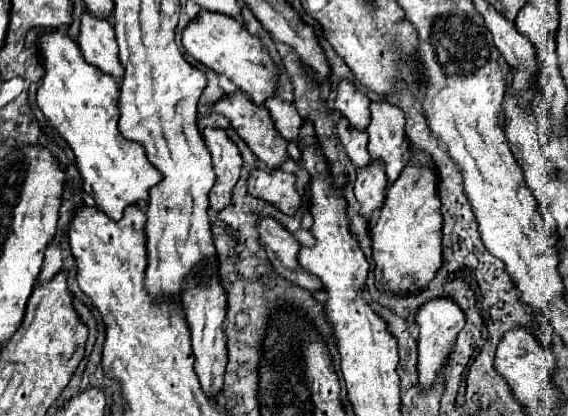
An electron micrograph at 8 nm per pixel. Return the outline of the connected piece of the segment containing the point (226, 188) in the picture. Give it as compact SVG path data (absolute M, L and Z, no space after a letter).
M207 126L203 130L203 138L207 142L207 148L213 158L213 170L215 170L215 184L209 192L209 206L213 212L223 210L231 202L233 186L239 178L239 170L243 166L243 158L239 154L239 148L235 142L227 136L225 130Z

